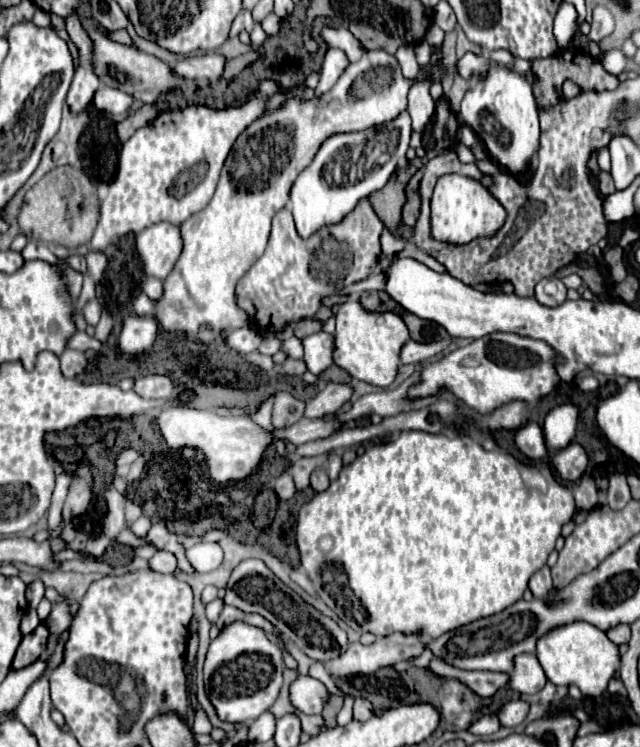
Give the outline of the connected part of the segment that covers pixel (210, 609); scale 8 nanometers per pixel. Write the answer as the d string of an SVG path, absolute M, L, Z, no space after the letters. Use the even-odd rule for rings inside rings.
M216 598L216 600L212 600L210 604L206 604L206 618L208 618L212 624L216 624L218 616L220 616L220 612L222 612L222 606L224 606L222 598Z

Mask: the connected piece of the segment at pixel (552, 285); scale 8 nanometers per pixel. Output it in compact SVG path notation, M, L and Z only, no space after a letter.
M544 278L536 284L534 298L544 306L560 306L566 300L566 286L558 278Z

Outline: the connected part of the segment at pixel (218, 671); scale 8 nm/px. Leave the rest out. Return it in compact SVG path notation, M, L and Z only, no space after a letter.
M240 620L232 622L210 642L204 664L204 684L222 720L234 724L254 720L278 698L282 686L282 650L266 638L262 628Z

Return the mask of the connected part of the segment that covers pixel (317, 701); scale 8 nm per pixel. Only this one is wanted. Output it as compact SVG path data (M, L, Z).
M298 676L290 686L290 700L304 714L320 714L328 696L330 692L326 686L312 676Z

